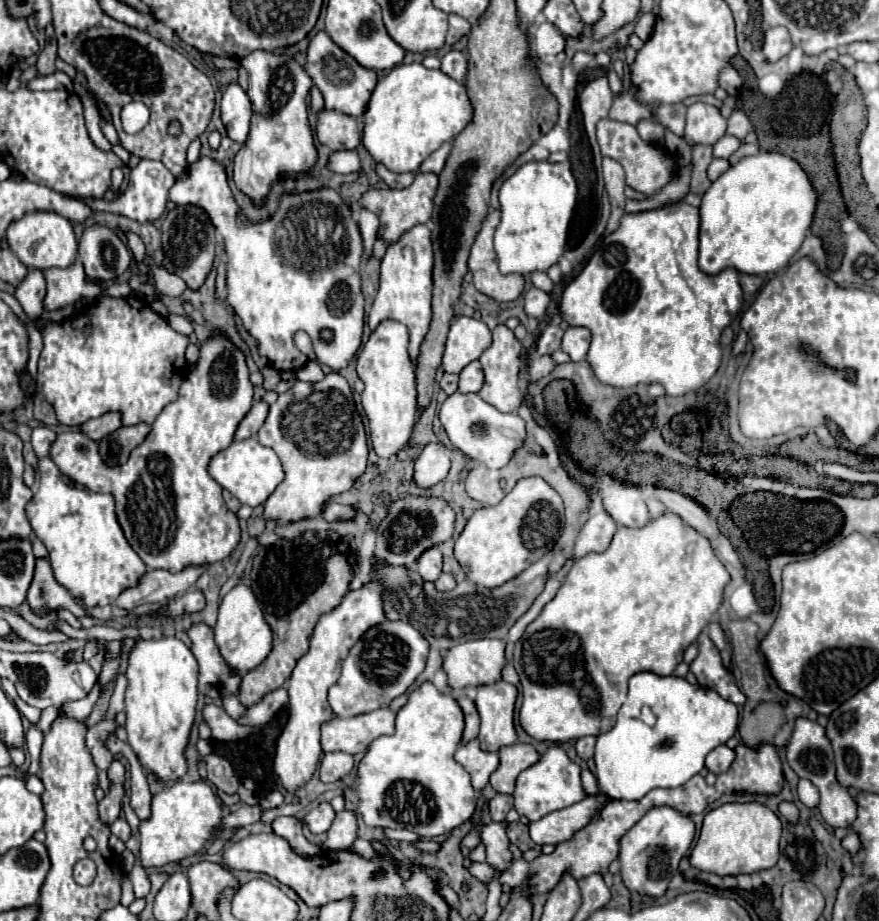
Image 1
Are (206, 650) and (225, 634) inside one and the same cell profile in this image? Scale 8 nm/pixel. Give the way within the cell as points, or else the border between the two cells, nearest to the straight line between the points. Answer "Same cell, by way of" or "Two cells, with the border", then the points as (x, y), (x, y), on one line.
Two cells, with the border (213, 628), (216, 645), (226, 665), (233, 671), (233, 674), (241, 676)

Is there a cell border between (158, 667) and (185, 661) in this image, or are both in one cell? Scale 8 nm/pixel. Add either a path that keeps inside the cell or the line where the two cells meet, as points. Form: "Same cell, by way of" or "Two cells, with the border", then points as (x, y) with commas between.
Same cell, by way of (174, 665)

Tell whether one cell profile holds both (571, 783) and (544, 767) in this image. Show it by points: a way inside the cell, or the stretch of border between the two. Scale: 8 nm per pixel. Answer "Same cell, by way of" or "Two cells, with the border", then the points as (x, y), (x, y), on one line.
Same cell, by way of (572, 791), (545, 777)

